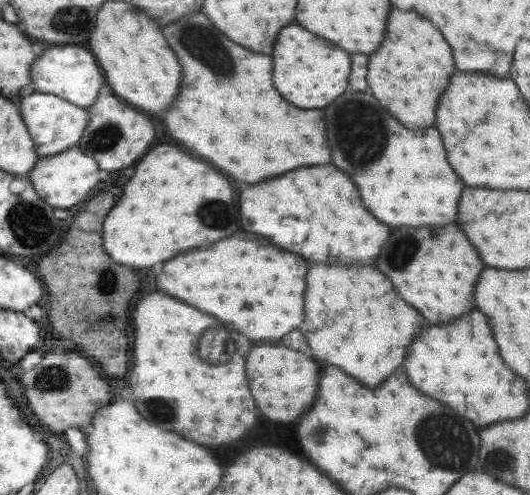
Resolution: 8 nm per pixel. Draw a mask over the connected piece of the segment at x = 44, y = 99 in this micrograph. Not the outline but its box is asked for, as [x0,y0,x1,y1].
[18,92,89,157]

